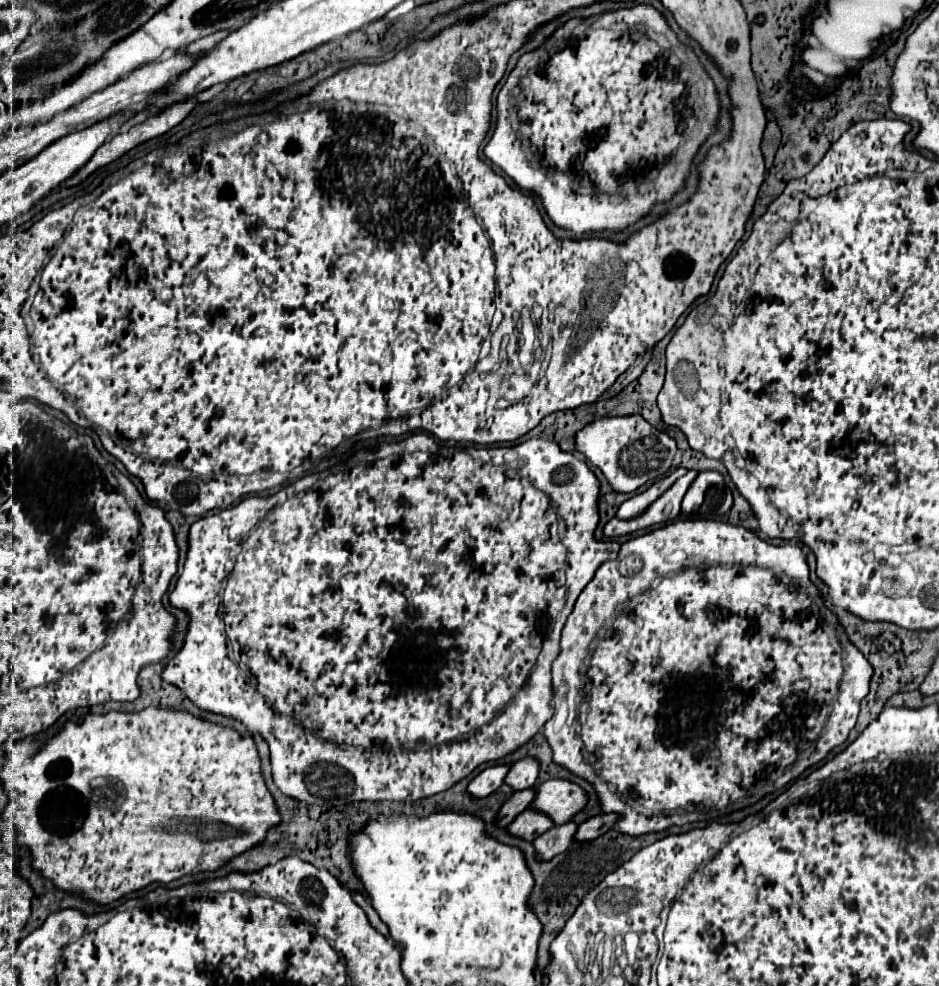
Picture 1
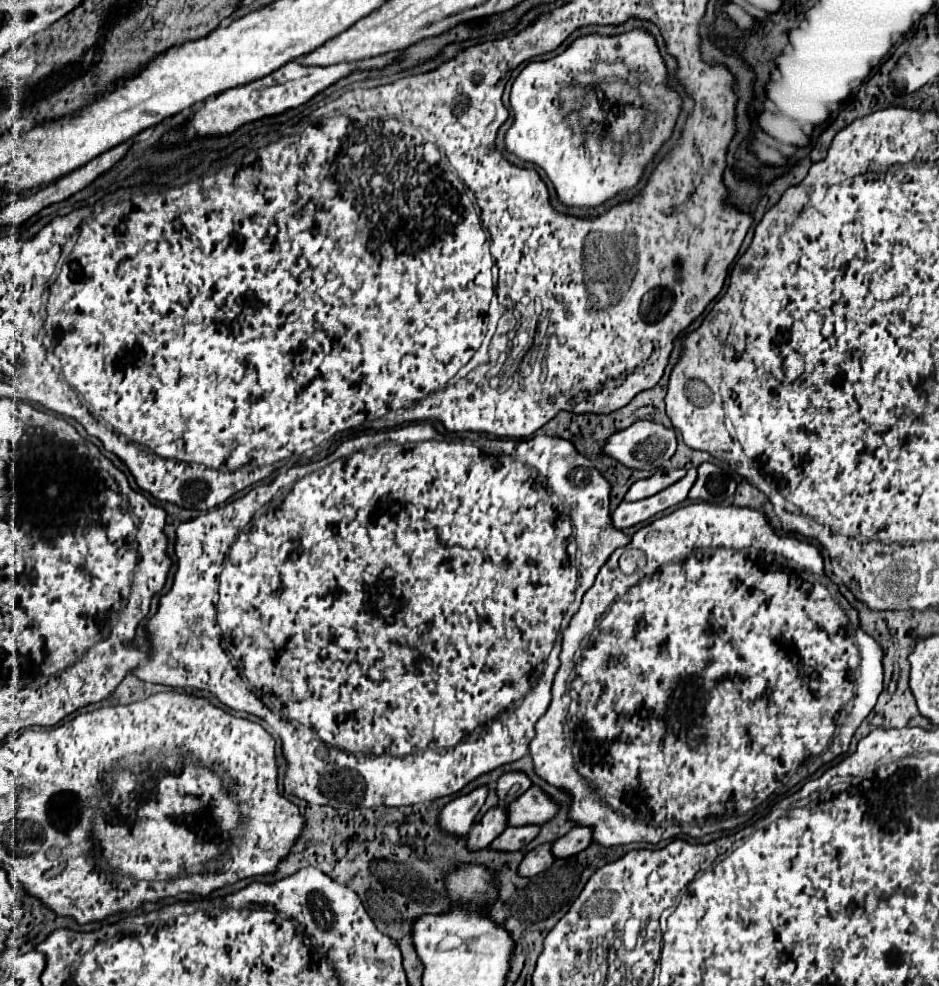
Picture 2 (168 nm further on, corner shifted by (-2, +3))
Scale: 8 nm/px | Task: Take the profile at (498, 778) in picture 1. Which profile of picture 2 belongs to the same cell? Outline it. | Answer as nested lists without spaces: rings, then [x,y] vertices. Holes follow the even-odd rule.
[[[480,786],[466,796],[454,798],[450,804],[442,808],[438,816],[438,828],[456,838],[464,838],[470,832],[474,818],[486,800],[486,794],[488,794],[488,786]]]

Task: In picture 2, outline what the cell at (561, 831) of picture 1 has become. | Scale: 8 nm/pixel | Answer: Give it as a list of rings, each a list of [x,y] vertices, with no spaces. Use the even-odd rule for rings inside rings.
[[[542,844],[542,846],[530,850],[524,856],[524,860],[520,862],[520,866],[518,866],[520,876],[526,876],[528,878],[528,876],[536,876],[536,874],[544,872],[554,862],[554,856],[550,852],[550,846],[552,844]]]

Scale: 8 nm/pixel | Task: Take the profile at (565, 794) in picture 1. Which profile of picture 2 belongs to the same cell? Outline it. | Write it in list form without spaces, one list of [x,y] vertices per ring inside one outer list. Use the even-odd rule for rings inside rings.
[[[530,786],[520,798],[508,804],[508,826],[544,824],[558,810],[558,804],[550,800],[538,786]]]

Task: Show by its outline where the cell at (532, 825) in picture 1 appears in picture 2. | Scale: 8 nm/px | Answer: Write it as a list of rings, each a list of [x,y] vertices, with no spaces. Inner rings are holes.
[[[520,826],[520,828],[506,828],[488,848],[492,850],[504,850],[504,852],[516,852],[524,850],[540,832],[540,826]]]

